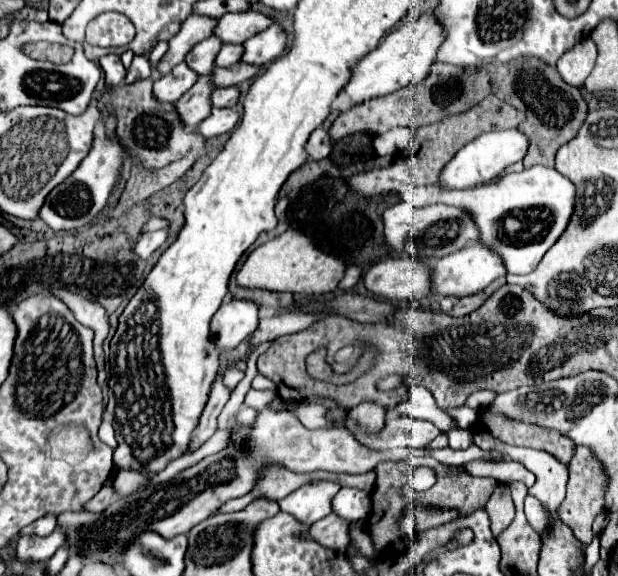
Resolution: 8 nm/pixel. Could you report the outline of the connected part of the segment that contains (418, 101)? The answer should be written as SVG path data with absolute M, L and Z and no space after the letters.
M514 59L510 63L486 63L482 67L452 67L450 63L434 63L430 67L428 79L424 79L420 85L408 85L402 91L394 91L392 95L384 95L380 99L368 99L368 103L360 103L340 113L330 127L330 135L334 139L342 139L358 131L384 133L400 125L418 129L422 125L440 121L446 115L468 111L486 95L494 95L494 85L496 95L504 103L510 103L518 111L526 113L526 121L518 127L530 137L530 149L524 157L524 167L532 167L536 163L554 167L558 147L578 135L588 115L588 105L578 87L568 85L556 67L548 67L548 63L540 59Z

